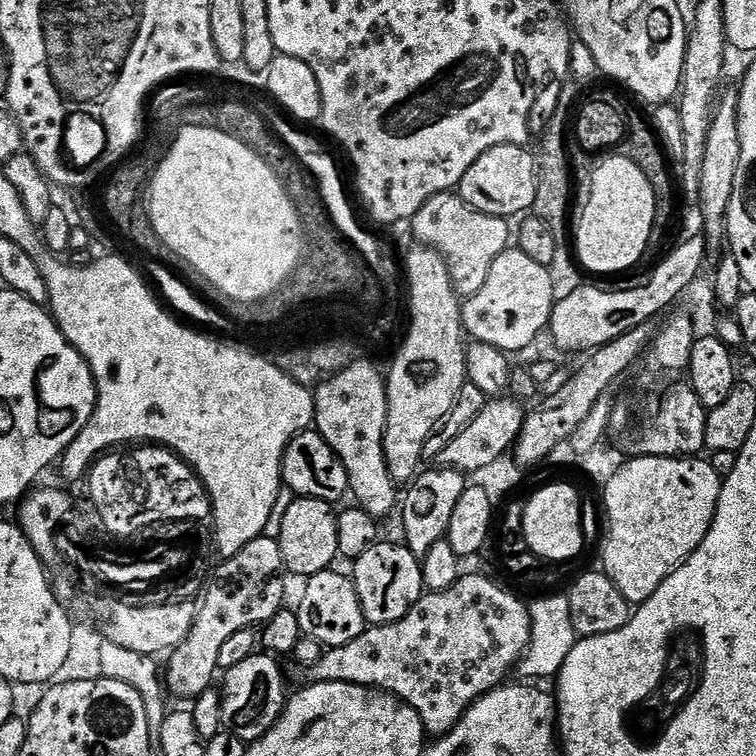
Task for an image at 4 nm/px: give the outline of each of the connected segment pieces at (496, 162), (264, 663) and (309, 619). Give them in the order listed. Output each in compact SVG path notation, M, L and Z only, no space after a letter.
M518 144L486 150L486 154L482 154L482 158L478 158L460 179L458 194L472 208L491 216L513 218L519 212L527 213L536 203L536 157L528 150Z
M257 654L246 658L246 662L238 662L238 666L223 673L224 728L235 734L239 740L260 740L280 721L286 703L286 691L284 692L284 676L280 673L276 660L277 657L272 654Z
M337 570L319 572L307 577L304 593L300 596L300 605L294 611L298 618L301 633L314 642L324 645L325 649L346 646L364 633L366 621L362 614L362 602L358 602L358 590L347 575Z

